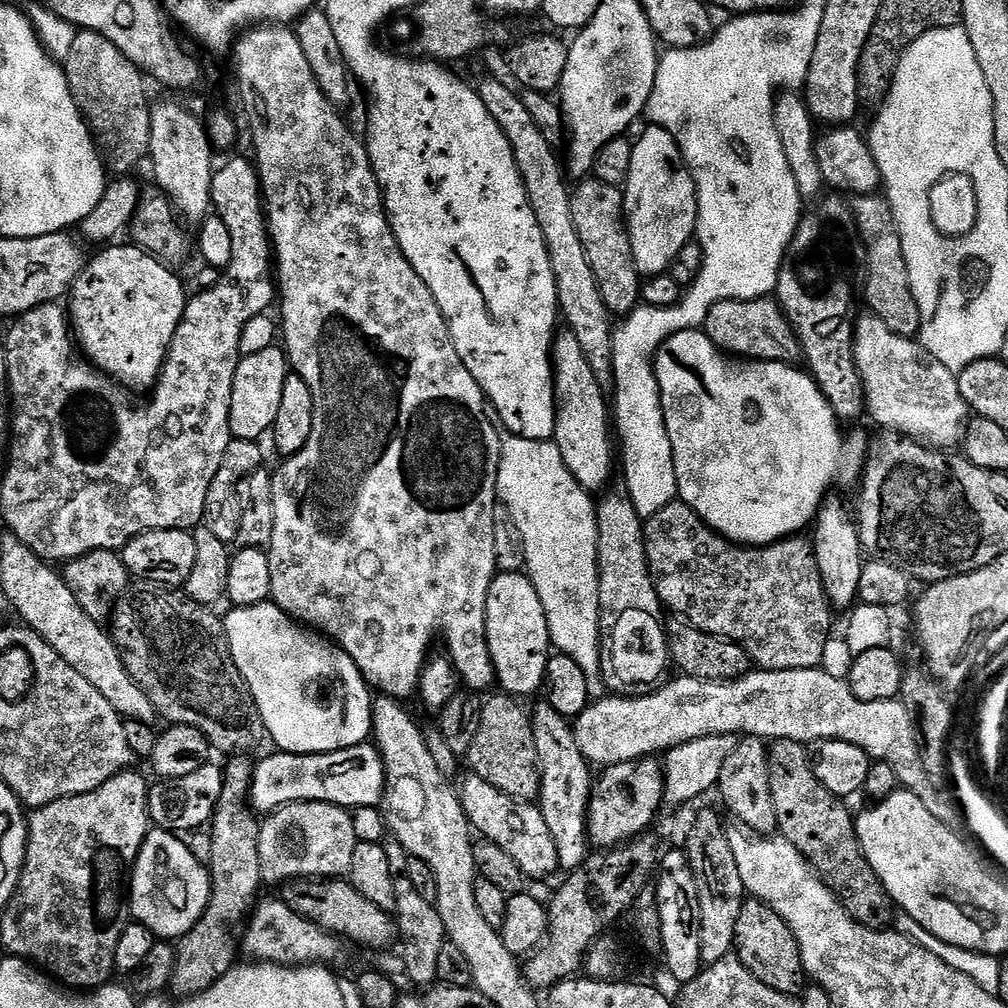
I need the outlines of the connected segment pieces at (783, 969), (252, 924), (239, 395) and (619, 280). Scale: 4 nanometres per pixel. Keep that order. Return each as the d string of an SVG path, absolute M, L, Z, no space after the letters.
M748 898L744 901L738 914L734 955L746 970L750 970L750 974L754 974L754 978L758 978L758 982L766 982L770 990L796 996L805 987L806 973L790 926L786 926L786 922L782 922L782 918L778 918L778 914L760 900Z
M279 898L261 899L252 909L243 932L243 955L245 952L248 955L245 957L266 964L332 966L335 965L335 960L339 958L340 947L342 947L340 937L331 936L329 932L322 931L314 922L294 914L294 910L290 910L290 906L286 906L284 901Z
M276 344L237 361L229 412L230 428L235 439L257 441L271 429L276 422L279 403L282 402L282 388L289 374L287 353Z
M595 178L587 179L582 181L577 188L575 185L570 192L572 213L574 214L574 230L578 230L578 238L582 238L582 250L586 250L590 270L594 270L594 278L598 282L602 302L606 302L608 311L613 314L627 314L637 307L640 300L642 277L636 270L634 254L630 250L630 238L624 222L624 193L615 184L607 184Z

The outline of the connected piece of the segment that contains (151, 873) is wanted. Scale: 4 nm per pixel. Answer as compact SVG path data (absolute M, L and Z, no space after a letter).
M149 831L130 877L130 912L157 938L184 936L202 918L212 897L212 878L205 864L190 854L179 835Z

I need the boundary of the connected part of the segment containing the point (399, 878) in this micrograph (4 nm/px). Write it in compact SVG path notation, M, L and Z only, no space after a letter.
M391 838L383 841L386 862L390 862L390 874L396 891L396 911L394 919L398 929L398 949L400 956L404 959L404 972L412 984L417 984L420 990L427 990L437 983L438 954L448 939L446 926L442 926L442 914L438 914L435 904L426 902L422 894L410 886L410 878L406 878L406 862L408 852L397 840Z

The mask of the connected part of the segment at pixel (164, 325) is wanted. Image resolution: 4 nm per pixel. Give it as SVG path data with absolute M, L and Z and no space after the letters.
M108 246L97 251L100 253L85 263L80 276L72 283L66 311L70 317L75 343L79 351L80 348L84 351L83 359L97 372L111 376L117 384L123 384L125 388L136 393L143 388L151 390L156 387L160 369L168 356L168 347L172 344L190 296L189 293L184 293L184 284L176 277L179 275L166 267L163 260L135 246L116 247Z

